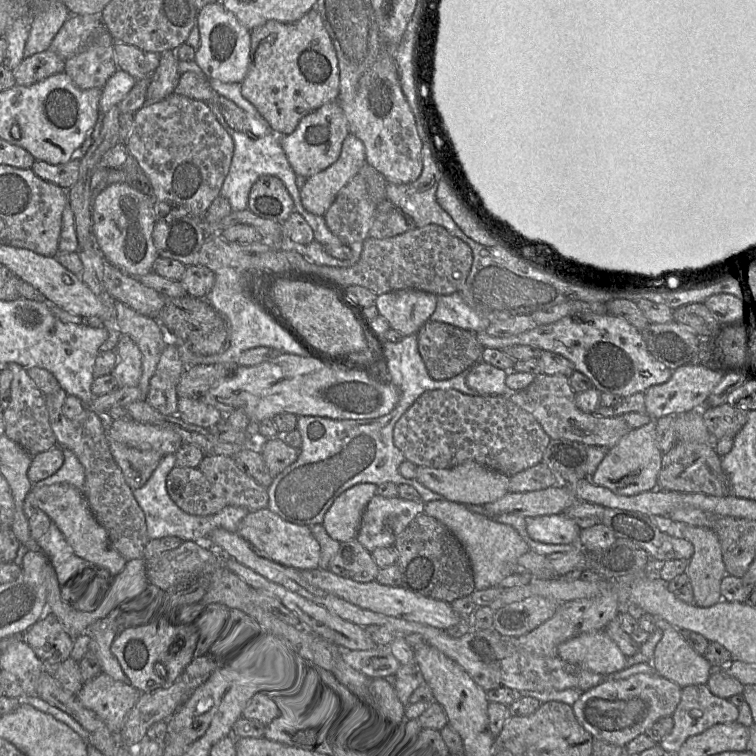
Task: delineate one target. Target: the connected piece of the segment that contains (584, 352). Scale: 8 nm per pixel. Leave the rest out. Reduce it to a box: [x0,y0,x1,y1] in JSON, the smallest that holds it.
[474,314,673,397]

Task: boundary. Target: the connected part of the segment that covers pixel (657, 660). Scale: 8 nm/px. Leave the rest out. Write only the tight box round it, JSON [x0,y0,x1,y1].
[651,626,713,688]

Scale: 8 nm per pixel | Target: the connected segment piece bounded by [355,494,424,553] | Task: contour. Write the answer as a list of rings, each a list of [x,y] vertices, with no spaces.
[[[375,494],[368,502],[355,539],[368,551],[392,547],[410,522],[424,511],[424,502]]]

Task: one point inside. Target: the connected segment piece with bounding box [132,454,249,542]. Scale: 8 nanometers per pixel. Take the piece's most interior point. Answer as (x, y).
(163, 518)

